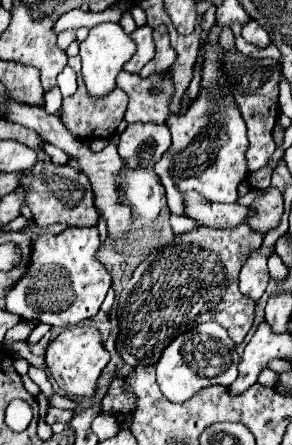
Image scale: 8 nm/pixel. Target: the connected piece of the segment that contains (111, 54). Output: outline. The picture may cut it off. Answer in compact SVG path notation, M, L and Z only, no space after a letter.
M100 23L90 29L88 37L80 43L80 57L82 57L82 77L86 89L92 97L102 99L104 95L112 93L116 87L116 75L122 71L124 63L136 53L136 43L118 23Z

